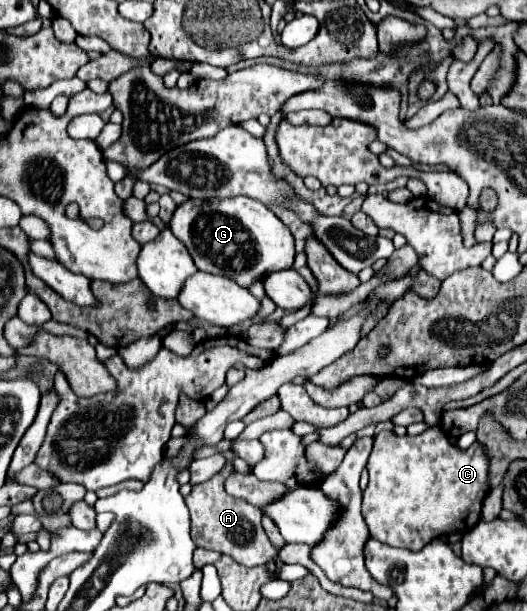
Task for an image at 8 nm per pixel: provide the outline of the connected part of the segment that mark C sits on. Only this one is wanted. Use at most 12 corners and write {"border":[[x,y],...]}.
{"border":[[438,426],[374,436],[362,516],[422,550],[470,530],[488,456]]}

